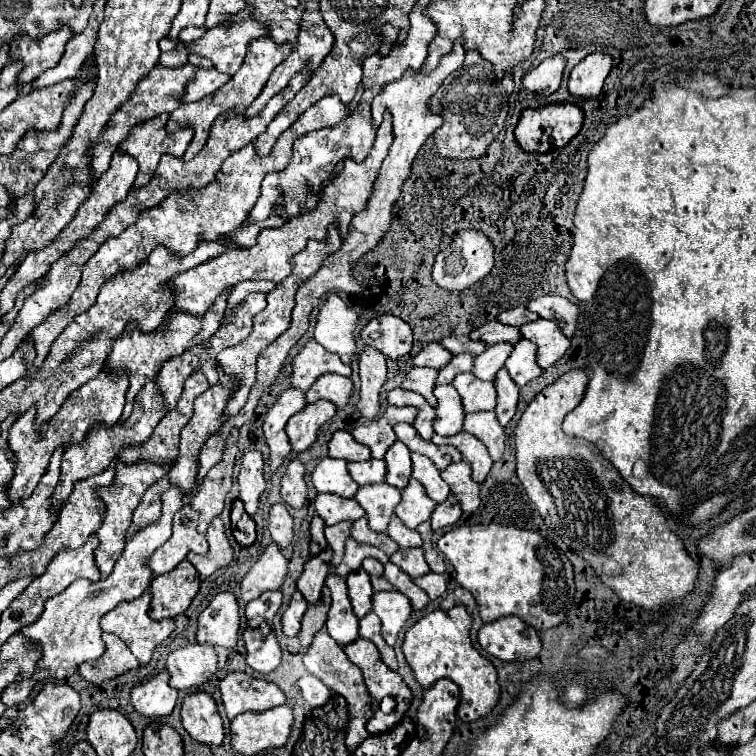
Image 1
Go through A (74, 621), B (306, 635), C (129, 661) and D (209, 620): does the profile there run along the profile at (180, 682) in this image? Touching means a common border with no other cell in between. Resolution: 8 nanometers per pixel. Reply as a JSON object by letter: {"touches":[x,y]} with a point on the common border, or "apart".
{"A":"apart","B":"apart","C":"apart","D":{"touches":[205,643]}}

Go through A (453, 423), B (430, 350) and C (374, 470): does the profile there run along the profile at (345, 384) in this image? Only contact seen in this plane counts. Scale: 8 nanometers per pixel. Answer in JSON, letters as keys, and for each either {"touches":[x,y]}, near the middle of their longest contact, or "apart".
{"A":"apart","B":"apart","C":"apart"}

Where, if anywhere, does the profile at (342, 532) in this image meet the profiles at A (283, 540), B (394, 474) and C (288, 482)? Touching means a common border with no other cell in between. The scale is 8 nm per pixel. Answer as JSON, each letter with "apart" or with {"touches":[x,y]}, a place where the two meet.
{"A":"apart","B":"apart","C":"apart"}

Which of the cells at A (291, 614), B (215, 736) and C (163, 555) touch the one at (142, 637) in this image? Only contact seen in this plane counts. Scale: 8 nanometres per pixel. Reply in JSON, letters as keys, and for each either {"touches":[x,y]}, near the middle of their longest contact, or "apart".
{"A":"apart","B":"apart","C":"apart"}

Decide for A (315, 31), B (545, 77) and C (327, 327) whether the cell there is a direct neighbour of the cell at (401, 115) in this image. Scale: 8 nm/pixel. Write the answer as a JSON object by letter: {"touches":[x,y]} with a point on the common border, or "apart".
{"A":"apart","B":"apart","C":{"touches":[338,294]}}

